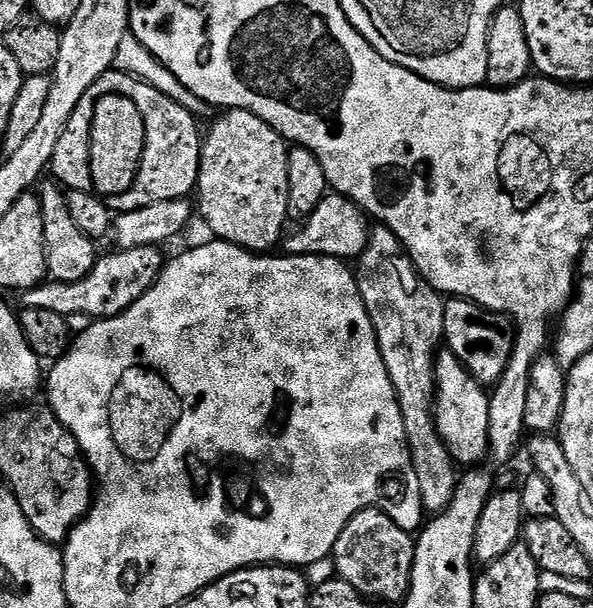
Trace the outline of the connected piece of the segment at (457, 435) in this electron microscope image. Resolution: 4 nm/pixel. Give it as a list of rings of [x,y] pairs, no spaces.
[[[444,352],[436,360],[436,404],[434,413],[440,439],[452,451],[452,459],[461,467],[472,468],[489,457],[488,425],[490,424],[489,395],[485,387],[451,354]]]

